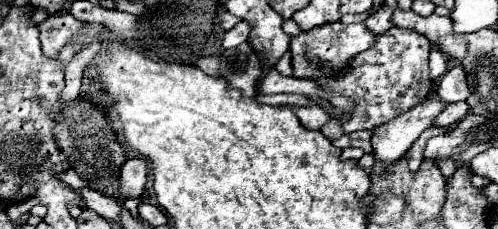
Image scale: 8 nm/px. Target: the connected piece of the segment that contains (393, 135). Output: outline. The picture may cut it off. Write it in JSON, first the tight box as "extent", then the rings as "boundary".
{"extent":[372,98,446,172],"boundary":[[[438,98],[424,100],[420,106],[414,106],[412,110],[396,116],[394,120],[378,126],[372,136],[374,156],[380,160],[380,164],[374,166],[374,170],[382,172],[388,164],[404,156],[414,140],[434,124],[434,118],[446,108],[444,102]]]}

